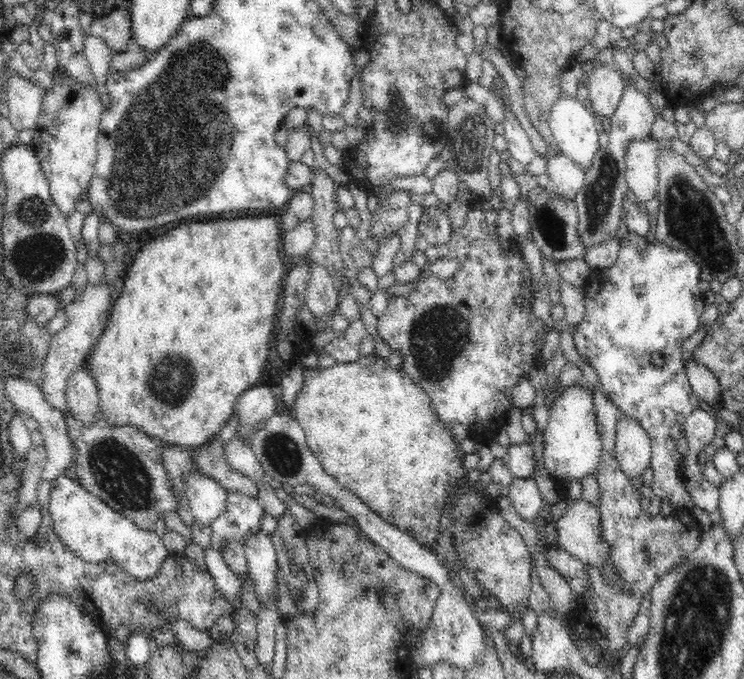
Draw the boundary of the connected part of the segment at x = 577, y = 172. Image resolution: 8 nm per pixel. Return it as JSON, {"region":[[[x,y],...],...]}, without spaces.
{"region":[[[563,153],[550,156],[547,162],[547,175],[555,192],[568,199],[575,201],[580,189],[583,188],[585,173],[577,167],[577,164]]]}

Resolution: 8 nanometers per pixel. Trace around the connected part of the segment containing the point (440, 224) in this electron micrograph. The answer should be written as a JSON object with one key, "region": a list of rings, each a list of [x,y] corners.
{"region":[[[428,207],[421,214],[419,235],[434,246],[450,241],[452,235],[451,222],[447,211],[441,211],[438,207]]]}

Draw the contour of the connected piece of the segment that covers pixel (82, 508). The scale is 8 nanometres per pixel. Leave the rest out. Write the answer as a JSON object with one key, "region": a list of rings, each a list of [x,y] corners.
{"region":[[[60,475],[52,481],[49,513],[58,539],[66,549],[88,563],[116,561],[126,573],[138,580],[154,578],[169,557],[162,537],[155,531],[142,530],[132,520],[110,508],[103,500],[90,494],[80,481]]]}

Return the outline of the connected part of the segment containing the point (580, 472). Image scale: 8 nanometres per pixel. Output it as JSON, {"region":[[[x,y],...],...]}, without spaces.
{"region":[[[580,384],[569,386],[556,397],[556,400],[552,403],[548,412],[548,422],[543,432],[545,441],[543,459],[548,477],[562,481],[565,480],[570,486],[573,485],[573,483],[568,482],[568,480],[578,480],[575,484],[580,484],[579,481],[582,480],[582,478],[595,475],[602,452],[602,443],[598,432],[597,416],[592,395],[587,391],[585,386]]]}

